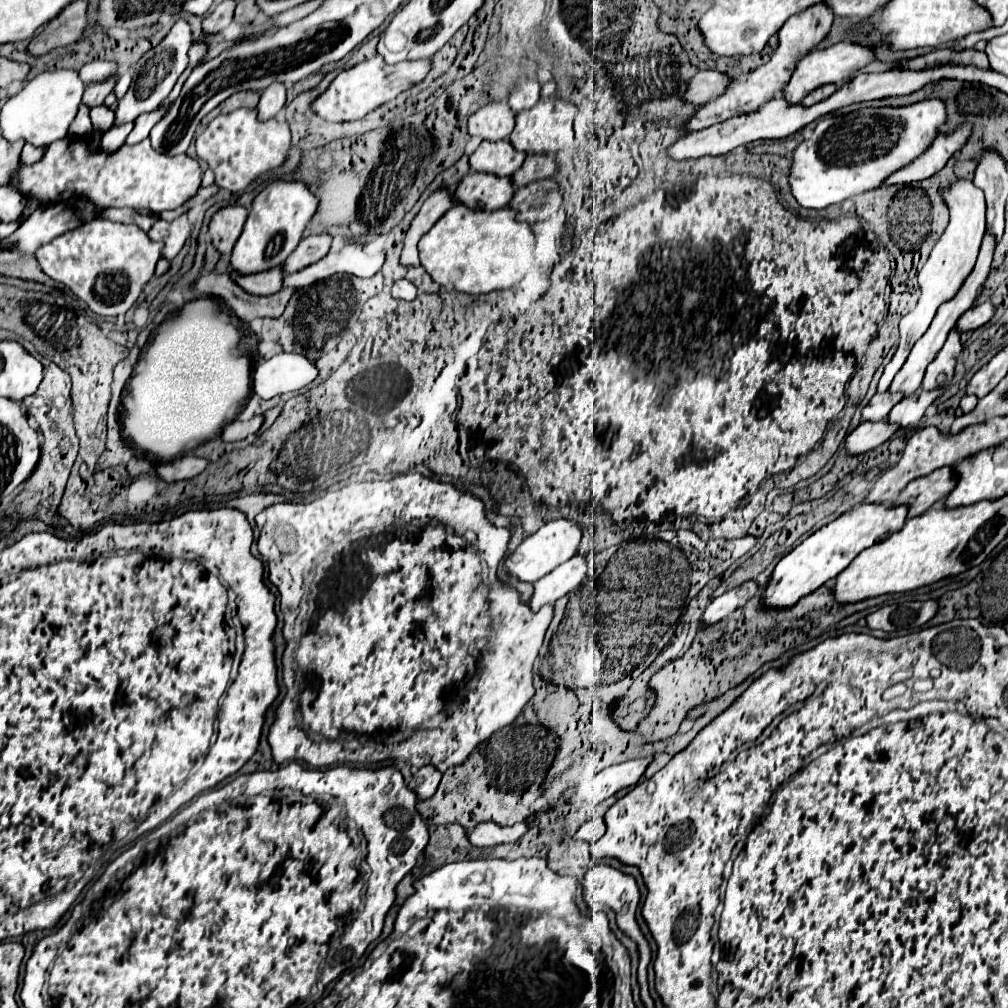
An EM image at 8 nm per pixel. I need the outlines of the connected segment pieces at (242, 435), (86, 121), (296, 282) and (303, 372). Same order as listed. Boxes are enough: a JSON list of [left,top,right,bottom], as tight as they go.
[[221,415,265,442],[69,105,91,139],[285,243,385,289],[253,353,317,399]]

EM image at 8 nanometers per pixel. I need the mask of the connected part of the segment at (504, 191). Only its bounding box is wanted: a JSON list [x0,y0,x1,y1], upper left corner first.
[451,173,515,211]

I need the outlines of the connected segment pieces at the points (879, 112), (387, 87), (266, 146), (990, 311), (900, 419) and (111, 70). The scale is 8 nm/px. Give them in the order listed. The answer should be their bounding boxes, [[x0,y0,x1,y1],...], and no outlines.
[[789,99,945,209],[313,55,431,121],[197,109,291,191],[957,301,995,331],[889,389,943,427],[79,61,119,85]]

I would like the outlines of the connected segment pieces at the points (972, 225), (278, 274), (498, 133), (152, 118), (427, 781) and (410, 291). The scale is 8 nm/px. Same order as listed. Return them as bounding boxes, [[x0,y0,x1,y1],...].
[[877,179,985,393],[231,267,285,295],[469,103,515,141],[125,109,167,145],[409,765,441,799],[391,279,417,301]]

